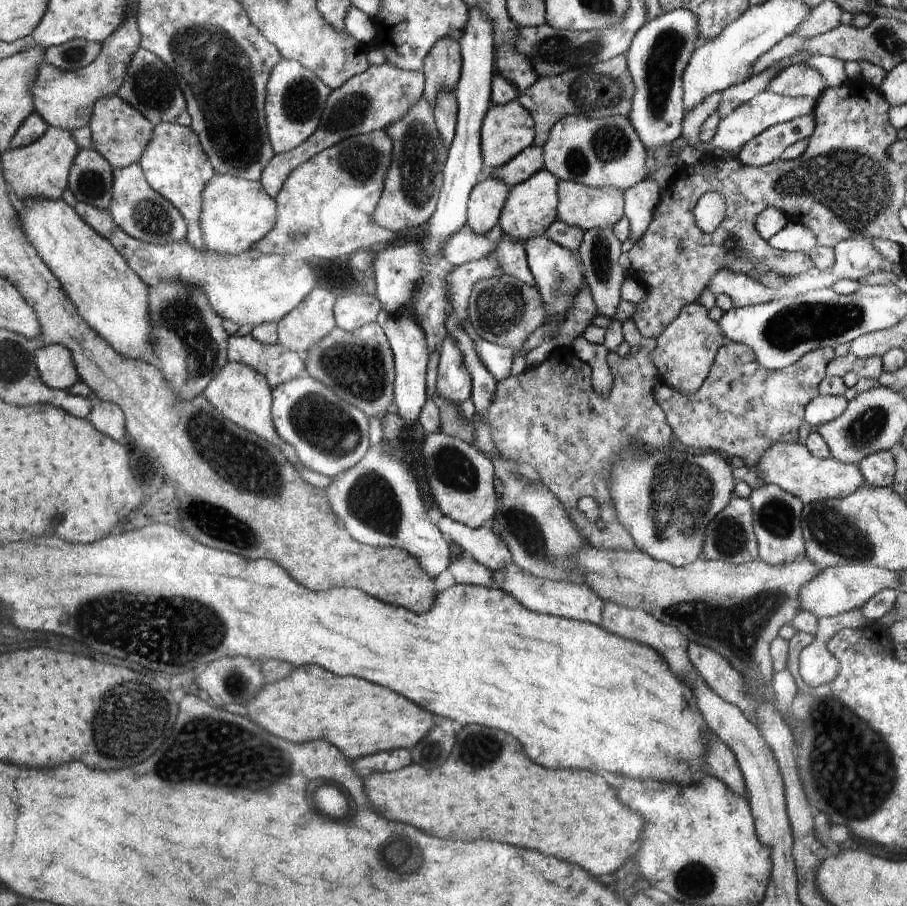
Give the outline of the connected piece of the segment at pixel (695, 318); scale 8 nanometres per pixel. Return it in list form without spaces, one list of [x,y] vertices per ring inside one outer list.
[[[700,302],[683,306],[680,314],[656,339],[656,348],[650,358],[656,365],[660,382],[685,395],[694,394],[707,379],[716,351],[727,344],[716,321],[708,317],[708,311]]]

